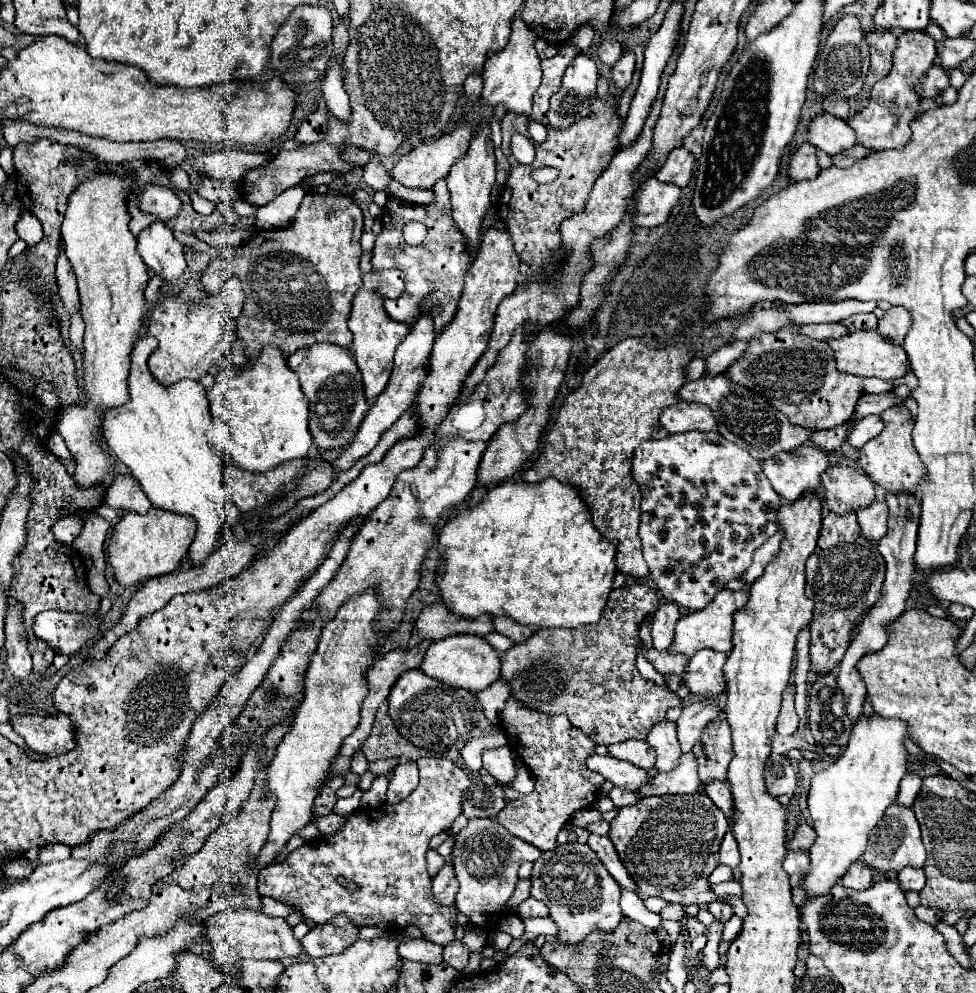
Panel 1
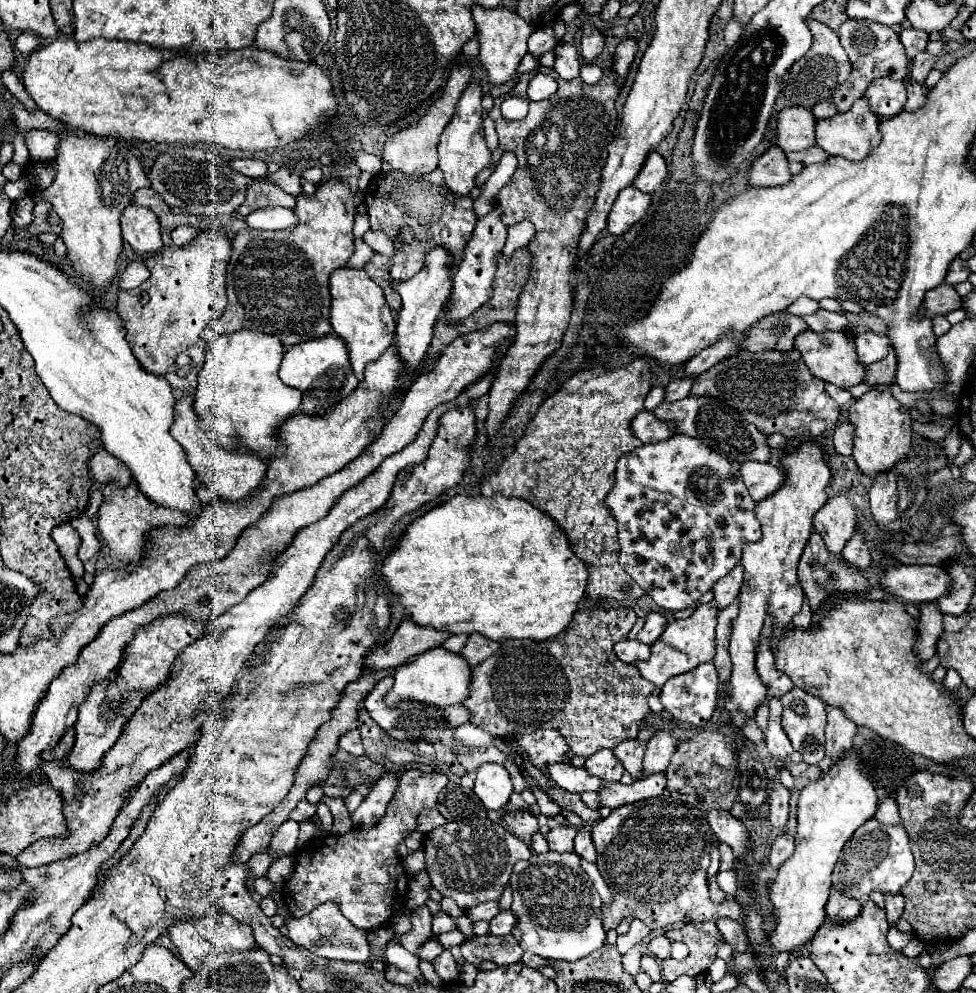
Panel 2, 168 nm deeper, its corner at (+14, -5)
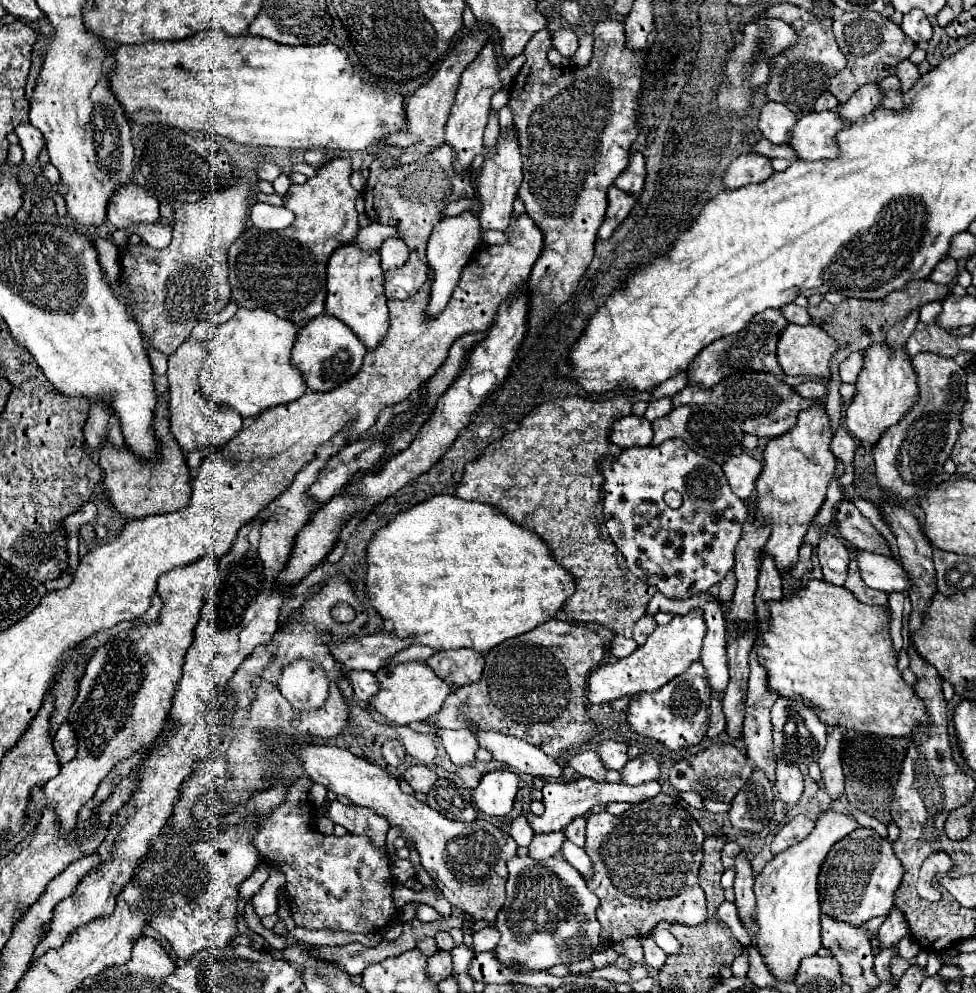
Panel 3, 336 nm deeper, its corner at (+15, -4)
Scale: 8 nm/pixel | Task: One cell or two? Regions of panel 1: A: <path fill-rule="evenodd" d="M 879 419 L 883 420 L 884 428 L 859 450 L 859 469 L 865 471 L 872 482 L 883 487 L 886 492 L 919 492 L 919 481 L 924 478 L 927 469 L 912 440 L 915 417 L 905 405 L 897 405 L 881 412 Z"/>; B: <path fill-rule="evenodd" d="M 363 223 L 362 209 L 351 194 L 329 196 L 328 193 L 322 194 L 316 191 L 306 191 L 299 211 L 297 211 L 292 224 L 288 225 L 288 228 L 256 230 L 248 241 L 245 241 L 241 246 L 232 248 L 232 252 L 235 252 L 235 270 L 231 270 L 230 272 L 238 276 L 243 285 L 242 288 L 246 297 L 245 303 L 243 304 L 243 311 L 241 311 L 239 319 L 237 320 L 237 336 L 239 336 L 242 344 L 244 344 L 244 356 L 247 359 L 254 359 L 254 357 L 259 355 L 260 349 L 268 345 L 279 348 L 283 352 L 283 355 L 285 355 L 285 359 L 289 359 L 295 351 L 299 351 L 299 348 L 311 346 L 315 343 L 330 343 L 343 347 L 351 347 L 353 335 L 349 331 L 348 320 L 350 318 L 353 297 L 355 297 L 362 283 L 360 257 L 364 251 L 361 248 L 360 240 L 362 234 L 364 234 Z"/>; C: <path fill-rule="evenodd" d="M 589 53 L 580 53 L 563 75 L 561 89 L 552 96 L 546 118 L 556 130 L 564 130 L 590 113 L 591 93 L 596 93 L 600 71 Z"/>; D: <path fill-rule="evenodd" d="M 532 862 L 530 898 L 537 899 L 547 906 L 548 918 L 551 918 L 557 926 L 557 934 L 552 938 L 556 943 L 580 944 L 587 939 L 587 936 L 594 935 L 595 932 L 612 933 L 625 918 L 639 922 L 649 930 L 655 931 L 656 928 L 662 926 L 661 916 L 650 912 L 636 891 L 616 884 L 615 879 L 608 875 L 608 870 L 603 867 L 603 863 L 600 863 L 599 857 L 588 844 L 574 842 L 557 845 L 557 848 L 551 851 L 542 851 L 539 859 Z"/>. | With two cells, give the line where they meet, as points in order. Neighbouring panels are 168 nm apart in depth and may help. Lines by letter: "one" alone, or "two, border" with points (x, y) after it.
A: one
B: one
C: one
D: two, border (621, 887), (618, 904), (625, 917)

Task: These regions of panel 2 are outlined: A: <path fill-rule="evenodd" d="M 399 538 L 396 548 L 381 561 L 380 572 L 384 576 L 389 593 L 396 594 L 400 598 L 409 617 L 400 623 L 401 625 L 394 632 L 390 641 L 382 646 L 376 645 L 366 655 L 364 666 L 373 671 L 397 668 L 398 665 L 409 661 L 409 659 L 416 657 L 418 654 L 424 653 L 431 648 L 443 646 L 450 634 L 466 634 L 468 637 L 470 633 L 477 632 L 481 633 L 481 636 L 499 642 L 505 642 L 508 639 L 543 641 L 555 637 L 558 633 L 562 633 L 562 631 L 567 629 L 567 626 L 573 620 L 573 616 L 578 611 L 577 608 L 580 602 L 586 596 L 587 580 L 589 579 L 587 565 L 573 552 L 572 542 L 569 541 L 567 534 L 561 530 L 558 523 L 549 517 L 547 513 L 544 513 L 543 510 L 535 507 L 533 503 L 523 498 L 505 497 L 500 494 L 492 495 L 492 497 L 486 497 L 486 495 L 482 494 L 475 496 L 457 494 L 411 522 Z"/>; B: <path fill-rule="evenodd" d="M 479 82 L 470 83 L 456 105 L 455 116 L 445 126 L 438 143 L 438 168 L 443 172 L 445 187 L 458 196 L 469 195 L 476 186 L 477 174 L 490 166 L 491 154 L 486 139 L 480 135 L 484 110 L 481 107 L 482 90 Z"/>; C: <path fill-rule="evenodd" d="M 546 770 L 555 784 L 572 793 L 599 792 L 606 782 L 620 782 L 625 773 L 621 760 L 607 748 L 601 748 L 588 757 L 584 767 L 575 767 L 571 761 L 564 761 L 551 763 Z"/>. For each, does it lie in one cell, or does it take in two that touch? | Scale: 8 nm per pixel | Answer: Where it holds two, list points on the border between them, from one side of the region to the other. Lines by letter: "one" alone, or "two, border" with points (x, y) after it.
A: two, border (408, 617), (418, 624), (428, 625), (438, 630), (446, 631), (449, 634)
B: one
C: two, border (583, 767), (592, 774), (599, 776), (605, 782)

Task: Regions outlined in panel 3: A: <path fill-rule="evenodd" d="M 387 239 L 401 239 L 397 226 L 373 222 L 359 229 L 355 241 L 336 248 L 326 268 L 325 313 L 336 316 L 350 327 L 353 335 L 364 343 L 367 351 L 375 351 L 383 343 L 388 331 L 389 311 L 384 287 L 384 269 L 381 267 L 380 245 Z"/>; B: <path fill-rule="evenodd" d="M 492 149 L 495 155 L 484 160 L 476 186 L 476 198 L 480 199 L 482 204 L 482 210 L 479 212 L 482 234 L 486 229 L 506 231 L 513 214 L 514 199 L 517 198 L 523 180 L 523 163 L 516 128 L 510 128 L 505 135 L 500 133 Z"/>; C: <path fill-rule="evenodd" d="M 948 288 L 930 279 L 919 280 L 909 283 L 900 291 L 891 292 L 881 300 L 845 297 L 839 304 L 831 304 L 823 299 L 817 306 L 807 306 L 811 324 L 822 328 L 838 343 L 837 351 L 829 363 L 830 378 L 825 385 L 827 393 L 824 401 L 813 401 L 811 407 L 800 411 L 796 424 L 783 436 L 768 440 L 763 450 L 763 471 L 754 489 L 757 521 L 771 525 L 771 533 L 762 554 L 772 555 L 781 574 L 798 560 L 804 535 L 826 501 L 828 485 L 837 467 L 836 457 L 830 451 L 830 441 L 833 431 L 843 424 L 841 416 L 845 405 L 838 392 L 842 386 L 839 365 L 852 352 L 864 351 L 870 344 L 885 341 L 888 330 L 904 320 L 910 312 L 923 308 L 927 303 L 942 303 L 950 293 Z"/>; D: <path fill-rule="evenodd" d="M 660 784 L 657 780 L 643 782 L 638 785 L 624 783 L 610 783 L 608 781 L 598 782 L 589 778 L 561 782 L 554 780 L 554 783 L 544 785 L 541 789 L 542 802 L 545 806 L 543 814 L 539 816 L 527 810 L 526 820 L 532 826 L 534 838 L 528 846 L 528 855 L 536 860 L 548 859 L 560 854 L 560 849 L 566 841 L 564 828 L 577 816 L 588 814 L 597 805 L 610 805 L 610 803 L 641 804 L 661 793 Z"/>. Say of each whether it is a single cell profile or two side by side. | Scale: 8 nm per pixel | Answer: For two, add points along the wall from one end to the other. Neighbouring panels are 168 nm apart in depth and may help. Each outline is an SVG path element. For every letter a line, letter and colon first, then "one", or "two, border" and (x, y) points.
A: two, border (356, 240), (356, 243), (361, 248), (366, 250), (378, 249)
B: one
C: two, border (824, 401), (828, 416), (832, 431)
D: two, border (563, 831), (549, 831), (535, 835)

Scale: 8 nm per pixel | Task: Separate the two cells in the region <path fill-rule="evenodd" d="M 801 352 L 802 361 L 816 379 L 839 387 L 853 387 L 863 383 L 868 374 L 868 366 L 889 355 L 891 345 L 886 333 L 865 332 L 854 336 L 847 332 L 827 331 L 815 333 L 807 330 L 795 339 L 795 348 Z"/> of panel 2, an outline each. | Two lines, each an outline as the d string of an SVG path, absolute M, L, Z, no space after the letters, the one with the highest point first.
M807 330L797 336L794 349L801 352L802 361L807 364L813 377L822 379L828 384L849 388L863 383L867 377L868 366L858 361L855 336L847 332L827 331L825 333L815 333Z
M865 332L855 336L858 361L869 366L889 355L891 345L886 333Z

